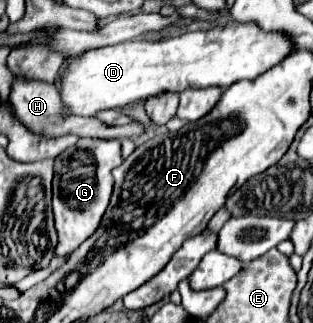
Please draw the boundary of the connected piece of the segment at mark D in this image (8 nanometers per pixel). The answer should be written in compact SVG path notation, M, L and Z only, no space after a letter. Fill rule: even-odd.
M231 22L227 26L215 26L207 32L187 32L177 38L159 40L159 42L121 42L115 46L105 46L91 50L67 64L59 76L59 94L63 102L63 116L95 116L95 112L107 108L121 108L125 104L145 100L163 92L183 92L187 88L229 88L239 80L255 80L261 72L267 72L271 66L279 64L289 52L293 52L293 42L285 32L265 32L255 22Z

